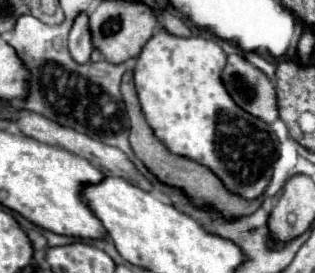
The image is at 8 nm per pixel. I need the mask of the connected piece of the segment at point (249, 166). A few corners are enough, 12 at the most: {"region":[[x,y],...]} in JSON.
{"region":[[164,29],[134,85],[170,153],[252,201],[278,137],[220,79],[214,39]]}

